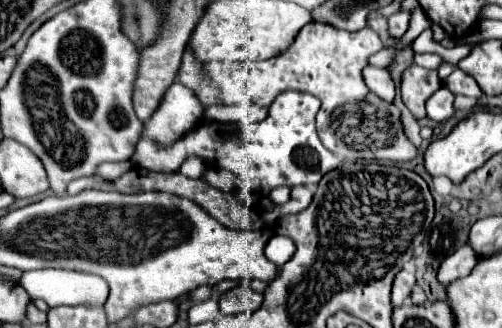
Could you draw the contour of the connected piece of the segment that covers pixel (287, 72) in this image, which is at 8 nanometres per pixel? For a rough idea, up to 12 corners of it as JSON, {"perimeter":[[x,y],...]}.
{"perimeter":[[309,22],[245,64],[253,104],[321,100],[317,134],[345,160],[413,160],[399,110],[361,78],[371,28]]}

